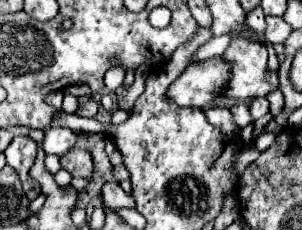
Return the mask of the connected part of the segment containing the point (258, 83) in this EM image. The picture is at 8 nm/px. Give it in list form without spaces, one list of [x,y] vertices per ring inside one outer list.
[[[232,40],[224,52],[224,60],[232,62],[232,76],[226,96],[236,100],[254,100],[278,90],[278,72],[268,70],[268,52],[262,44]]]

